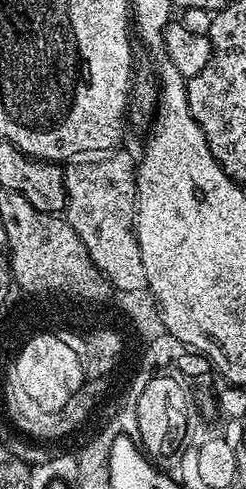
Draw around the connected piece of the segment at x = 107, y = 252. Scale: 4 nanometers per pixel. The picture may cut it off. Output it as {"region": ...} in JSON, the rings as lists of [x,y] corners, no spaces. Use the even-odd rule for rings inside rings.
{"region":[[[117,149],[107,156],[100,156],[97,162],[84,160],[79,164],[72,164],[64,170],[64,183],[68,204],[66,216],[80,231],[84,238],[87,251],[95,258],[100,266],[115,282],[122,287],[147,286],[146,272],[141,269],[140,258],[142,252],[138,248],[136,239],[136,167],[135,157]]]}

